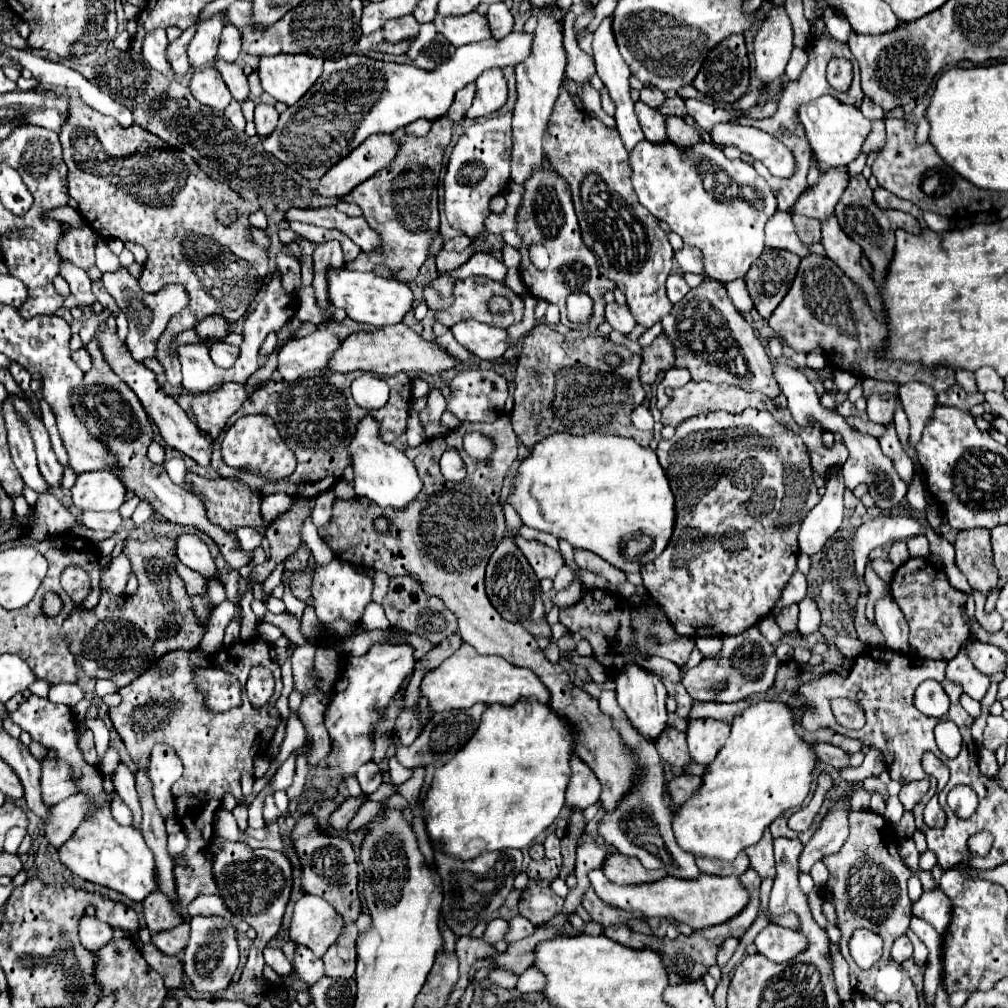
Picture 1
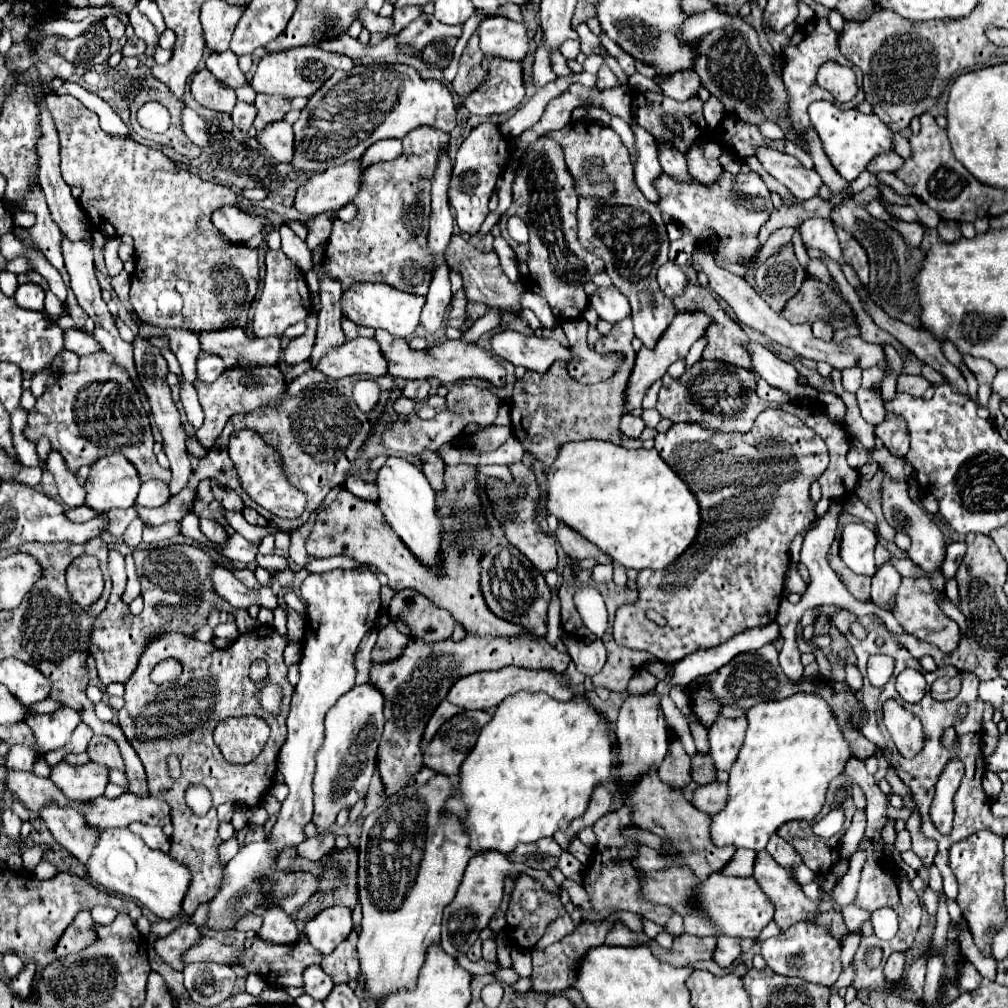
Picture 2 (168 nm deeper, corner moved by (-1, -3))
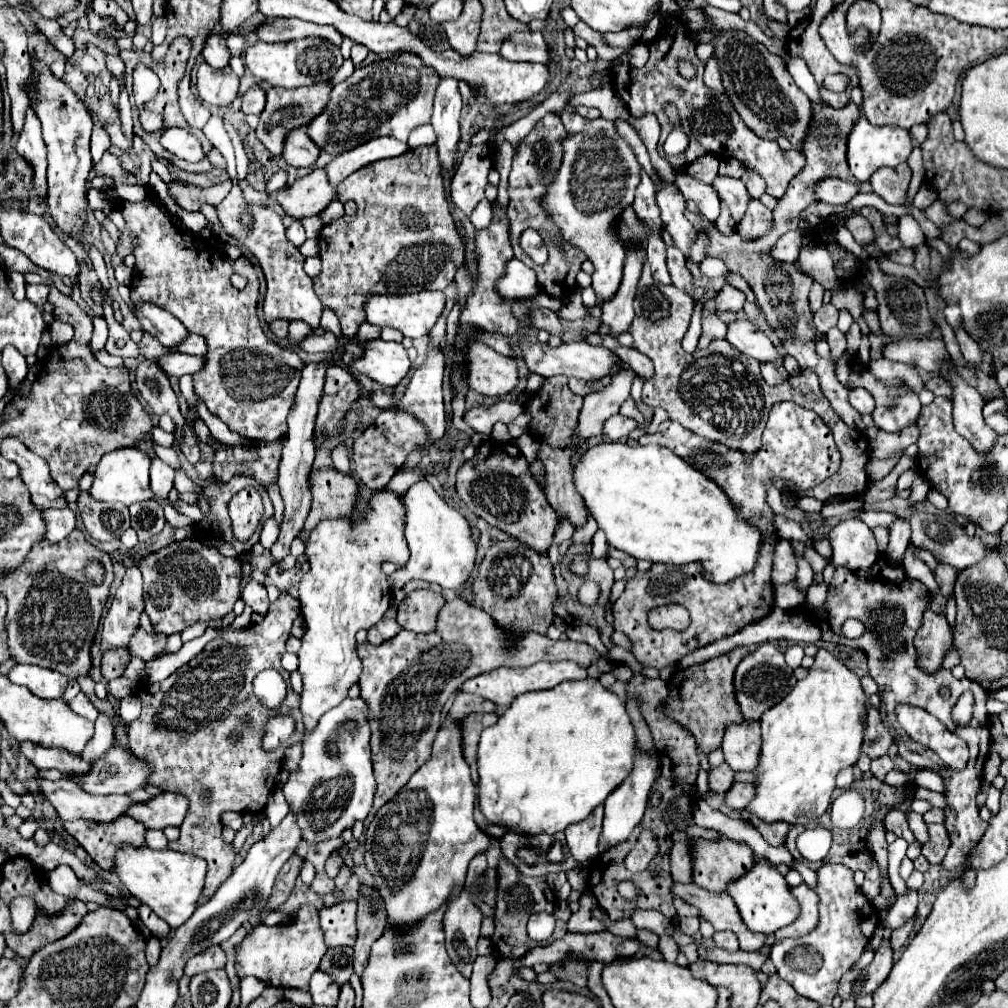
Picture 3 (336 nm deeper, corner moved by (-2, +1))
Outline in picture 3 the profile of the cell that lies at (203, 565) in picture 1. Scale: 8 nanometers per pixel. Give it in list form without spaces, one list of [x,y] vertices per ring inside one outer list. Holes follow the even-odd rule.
[[[249,579],[249,581],[243,585],[241,599],[243,599],[245,605],[249,605],[249,607],[251,607],[253,611],[257,611],[257,613],[267,613],[267,609],[269,609],[267,589],[265,589],[265,585],[257,583],[255,579]]]

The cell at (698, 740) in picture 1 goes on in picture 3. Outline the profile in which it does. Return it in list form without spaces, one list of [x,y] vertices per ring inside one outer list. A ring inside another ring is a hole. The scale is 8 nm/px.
[[[741,721],[725,727],[721,749],[733,771],[753,771],[761,749],[761,729],[757,721]]]

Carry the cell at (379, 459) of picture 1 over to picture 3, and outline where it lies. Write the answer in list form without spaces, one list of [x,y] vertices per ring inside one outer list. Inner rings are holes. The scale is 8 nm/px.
[[[427,479],[413,483],[401,495],[401,503],[405,507],[405,539],[411,559],[403,569],[397,569],[387,577],[389,585],[401,589],[409,579],[423,579],[439,583],[443,589],[461,589],[469,579],[477,555],[477,543],[471,539],[465,517],[441,499]]]

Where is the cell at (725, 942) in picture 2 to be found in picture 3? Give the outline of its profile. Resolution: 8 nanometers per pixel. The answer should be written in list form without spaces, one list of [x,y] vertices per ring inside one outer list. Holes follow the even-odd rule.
[[[719,931],[713,935],[713,941],[717,947],[727,949],[727,951],[737,951],[739,943],[737,943],[737,935],[733,935],[731,931]]]

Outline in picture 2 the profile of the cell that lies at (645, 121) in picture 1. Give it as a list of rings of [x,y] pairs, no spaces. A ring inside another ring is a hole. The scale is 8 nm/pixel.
[[[660,145],[660,163],[666,175],[670,175],[672,179],[680,181],[680,183],[692,183],[694,177],[688,171],[686,159],[682,153],[678,153],[674,147],[664,147]]]

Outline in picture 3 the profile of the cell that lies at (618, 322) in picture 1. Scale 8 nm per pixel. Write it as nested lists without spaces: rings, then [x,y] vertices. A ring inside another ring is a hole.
[[[601,117],[589,121],[581,133],[569,135],[563,149],[563,163],[555,181],[549,185],[543,203],[555,225],[561,229],[561,235],[583,249],[595,265],[593,291],[607,301],[617,293],[625,261],[625,249],[613,235],[613,225],[623,207],[633,203],[633,193],[639,183],[639,163],[629,145],[617,135],[613,123]]]

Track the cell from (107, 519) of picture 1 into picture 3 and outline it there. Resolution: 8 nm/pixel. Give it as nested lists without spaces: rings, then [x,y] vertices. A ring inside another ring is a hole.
[[[69,507],[49,509],[43,513],[43,519],[47,521],[45,537],[53,543],[65,539],[75,529],[75,513]]]

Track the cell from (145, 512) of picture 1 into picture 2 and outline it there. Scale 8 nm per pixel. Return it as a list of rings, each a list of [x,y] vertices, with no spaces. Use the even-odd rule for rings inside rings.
[[[134,519],[130,523],[130,527],[124,531],[124,543],[130,545],[130,547],[138,547],[142,543],[142,529],[144,529],[142,521]]]

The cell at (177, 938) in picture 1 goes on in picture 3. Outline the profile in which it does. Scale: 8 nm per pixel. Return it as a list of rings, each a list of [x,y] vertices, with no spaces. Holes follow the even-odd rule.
[[[301,907],[291,925],[257,925],[241,943],[235,945],[235,971],[237,977],[253,975],[265,985],[273,987],[295,987],[309,989],[311,975],[319,969],[319,961],[327,947],[323,943],[323,933],[319,927],[319,915],[315,907]]]

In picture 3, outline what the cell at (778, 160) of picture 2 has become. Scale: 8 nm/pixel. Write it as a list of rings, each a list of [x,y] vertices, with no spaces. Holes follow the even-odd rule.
[[[835,177],[823,179],[821,183],[815,183],[813,187],[815,187],[813,189],[815,191],[815,199],[823,201],[823,203],[829,203],[829,205],[843,205],[843,203],[851,201],[859,193],[857,185],[841,181],[841,179],[835,179]]]

